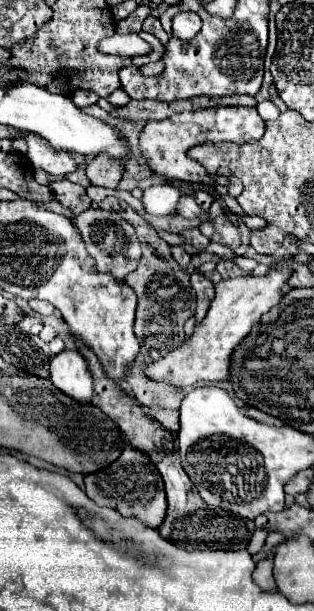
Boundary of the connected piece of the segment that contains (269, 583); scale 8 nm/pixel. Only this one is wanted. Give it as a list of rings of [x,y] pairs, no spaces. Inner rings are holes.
[[[273,549],[267,551],[265,559],[261,559],[261,561],[257,563],[257,567],[255,567],[255,583],[257,583],[263,591],[275,591],[275,589],[277,589],[271,571],[273,571]]]

